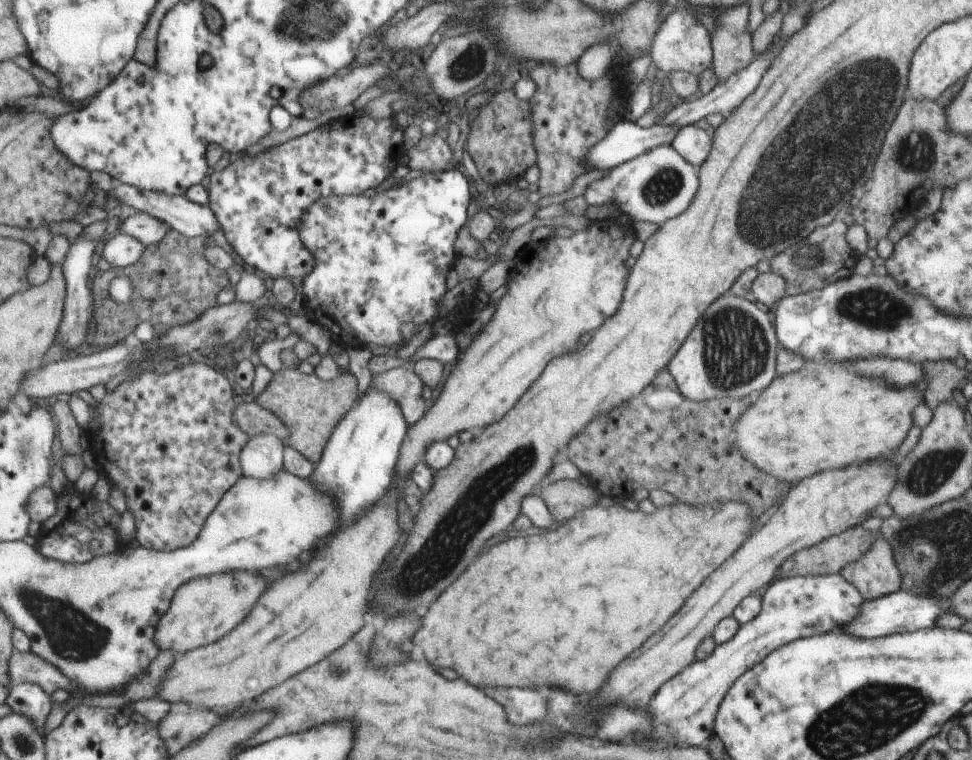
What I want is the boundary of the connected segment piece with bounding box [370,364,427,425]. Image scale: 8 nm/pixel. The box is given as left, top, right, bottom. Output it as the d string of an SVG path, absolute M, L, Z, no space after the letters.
M404 364L371 375L370 384L398 407L402 418L409 425L420 420L427 410L427 402L422 398L424 386L411 366Z

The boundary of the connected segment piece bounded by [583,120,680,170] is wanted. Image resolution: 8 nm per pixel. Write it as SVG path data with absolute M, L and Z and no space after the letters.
M620 120L612 130L609 130L604 139L589 150L588 155L583 158L583 163L590 167L589 170L606 168L611 170L654 147L670 145L679 129L677 125L657 125L656 123L650 128L639 128L635 123Z

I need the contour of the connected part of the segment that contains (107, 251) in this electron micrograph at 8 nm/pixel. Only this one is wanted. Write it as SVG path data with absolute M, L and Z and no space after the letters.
M120 233L108 242L103 242L100 250L101 256L113 267L121 270L139 262L143 256L145 246L134 237Z

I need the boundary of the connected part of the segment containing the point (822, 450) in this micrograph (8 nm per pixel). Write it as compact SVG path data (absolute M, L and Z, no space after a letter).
M843 363L803 366L796 372L773 380L759 396L751 400L731 428L735 432L733 448L737 448L749 464L755 464L777 480L785 480L785 484L794 487L818 472L863 464L893 452L913 425L913 408L923 402L924 390L913 383L905 388L891 388L883 378L849 372Z

